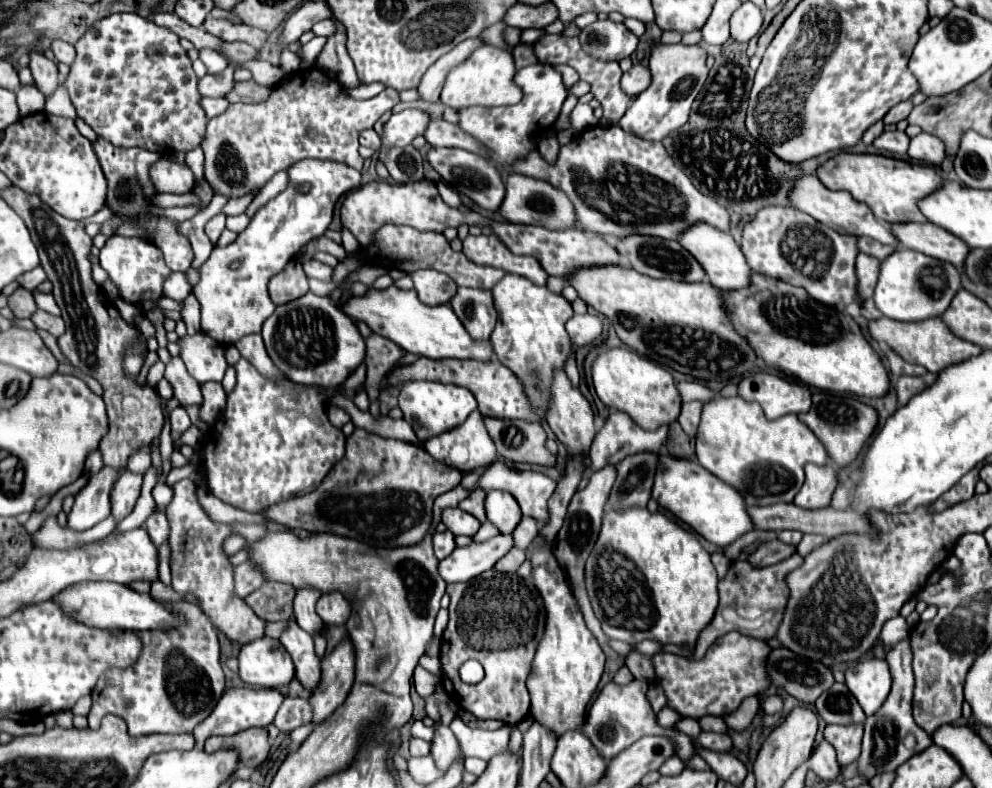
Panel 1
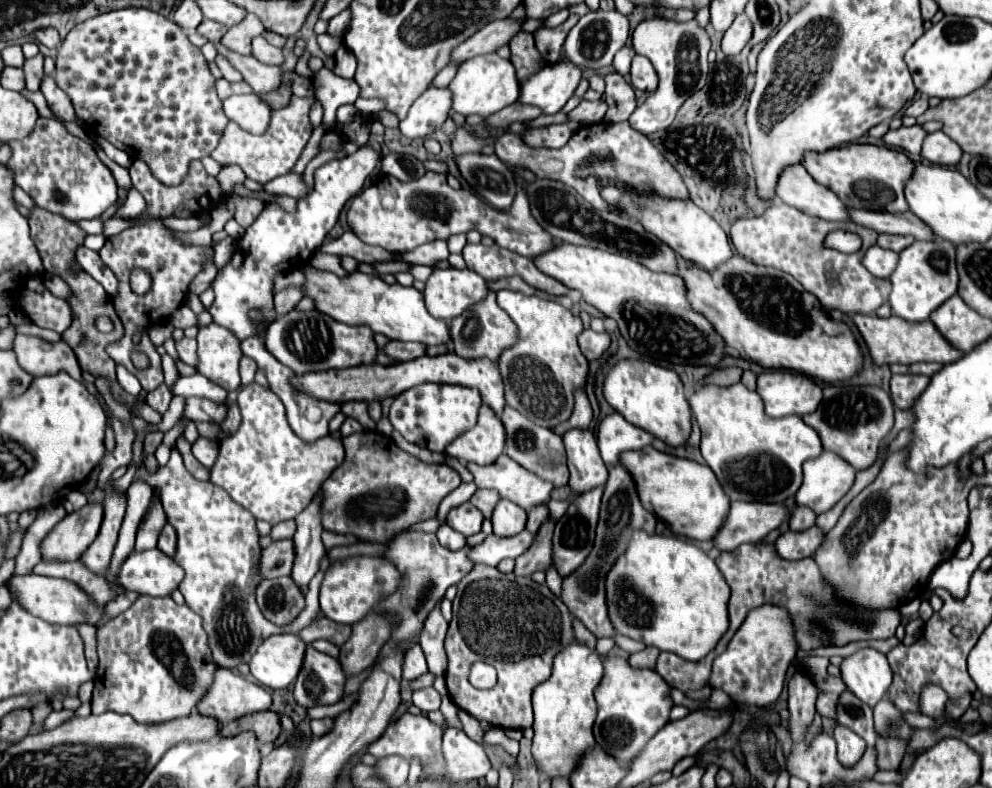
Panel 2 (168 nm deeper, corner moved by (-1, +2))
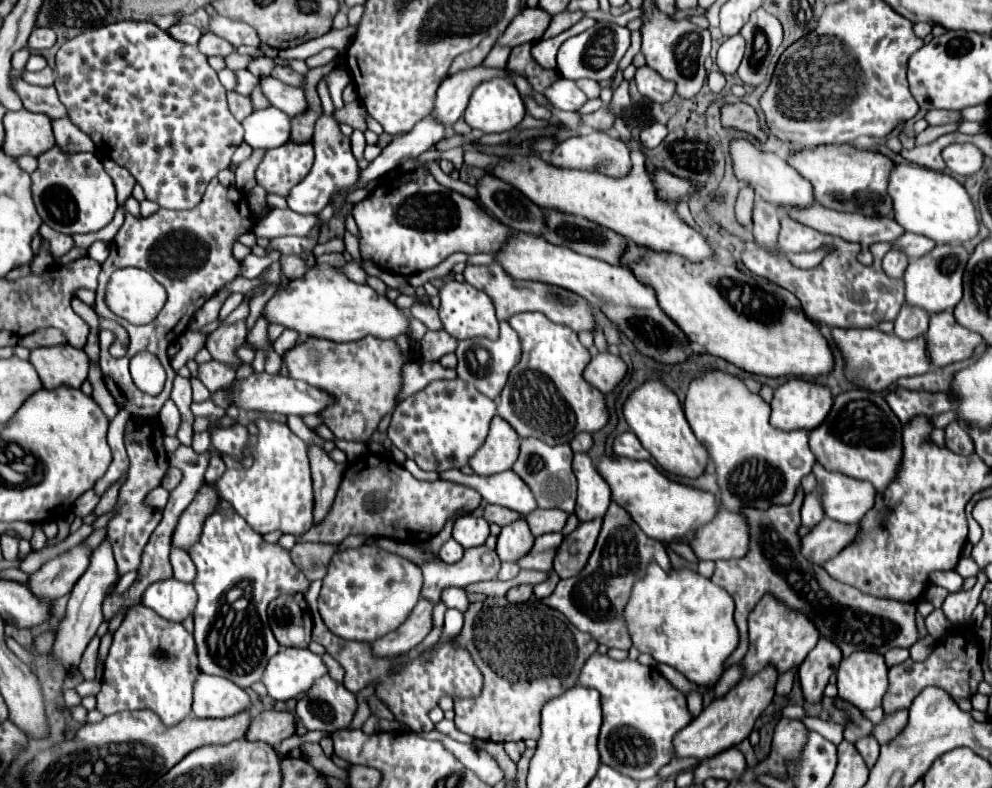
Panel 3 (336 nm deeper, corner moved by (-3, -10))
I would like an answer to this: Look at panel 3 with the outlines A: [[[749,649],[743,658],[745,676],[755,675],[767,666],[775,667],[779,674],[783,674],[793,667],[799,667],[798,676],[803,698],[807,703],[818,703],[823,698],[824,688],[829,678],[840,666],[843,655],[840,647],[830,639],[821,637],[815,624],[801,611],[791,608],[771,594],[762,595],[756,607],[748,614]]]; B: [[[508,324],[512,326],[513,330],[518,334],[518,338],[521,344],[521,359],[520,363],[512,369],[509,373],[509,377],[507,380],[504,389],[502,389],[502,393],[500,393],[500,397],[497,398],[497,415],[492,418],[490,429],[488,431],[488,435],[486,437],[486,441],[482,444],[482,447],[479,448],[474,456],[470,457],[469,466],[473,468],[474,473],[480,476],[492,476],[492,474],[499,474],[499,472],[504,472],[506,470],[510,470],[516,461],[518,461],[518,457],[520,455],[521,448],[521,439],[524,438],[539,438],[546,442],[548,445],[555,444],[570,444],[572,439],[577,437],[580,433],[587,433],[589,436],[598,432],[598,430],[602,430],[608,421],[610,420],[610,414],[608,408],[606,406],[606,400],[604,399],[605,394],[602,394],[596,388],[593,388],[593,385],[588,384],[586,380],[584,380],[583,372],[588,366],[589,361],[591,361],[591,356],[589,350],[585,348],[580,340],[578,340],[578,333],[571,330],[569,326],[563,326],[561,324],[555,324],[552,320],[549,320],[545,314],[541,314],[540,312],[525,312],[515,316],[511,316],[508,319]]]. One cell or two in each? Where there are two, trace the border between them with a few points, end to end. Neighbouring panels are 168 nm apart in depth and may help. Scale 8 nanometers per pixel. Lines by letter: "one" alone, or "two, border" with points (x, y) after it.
A: two, border (821, 637), (803, 658), (799, 667)
B: two, border (496, 415), (499, 415), (521, 438)

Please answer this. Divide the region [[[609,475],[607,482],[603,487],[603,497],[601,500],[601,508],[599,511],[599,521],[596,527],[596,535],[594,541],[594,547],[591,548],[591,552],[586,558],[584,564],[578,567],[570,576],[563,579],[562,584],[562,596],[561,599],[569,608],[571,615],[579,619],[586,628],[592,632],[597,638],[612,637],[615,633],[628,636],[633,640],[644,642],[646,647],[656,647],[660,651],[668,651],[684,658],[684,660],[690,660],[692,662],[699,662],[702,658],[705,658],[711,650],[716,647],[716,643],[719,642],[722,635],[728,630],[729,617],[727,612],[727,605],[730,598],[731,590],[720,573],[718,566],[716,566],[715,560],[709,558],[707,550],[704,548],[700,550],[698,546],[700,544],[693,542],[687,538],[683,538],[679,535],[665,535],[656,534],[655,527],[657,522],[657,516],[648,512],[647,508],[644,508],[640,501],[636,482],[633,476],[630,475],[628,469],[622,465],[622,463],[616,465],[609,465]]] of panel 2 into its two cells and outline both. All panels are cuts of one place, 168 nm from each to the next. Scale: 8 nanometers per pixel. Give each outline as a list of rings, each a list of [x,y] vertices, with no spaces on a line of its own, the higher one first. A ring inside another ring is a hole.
[[[622,463],[609,465],[608,469],[609,475],[603,487],[594,547],[591,548],[584,564],[563,579],[561,596],[571,615],[579,619],[597,638],[612,637],[615,634],[606,607],[606,573],[613,567],[618,556],[625,552],[632,531],[642,529],[648,533],[655,533],[657,522],[657,516],[648,512],[641,503],[636,482],[628,469]]]
[[[642,529],[632,531],[625,552],[606,573],[606,607],[615,633],[692,662],[699,662],[716,647],[729,627],[727,605],[731,590],[715,560],[709,558],[706,548],[700,550],[698,546],[700,544],[675,534],[648,533]]]

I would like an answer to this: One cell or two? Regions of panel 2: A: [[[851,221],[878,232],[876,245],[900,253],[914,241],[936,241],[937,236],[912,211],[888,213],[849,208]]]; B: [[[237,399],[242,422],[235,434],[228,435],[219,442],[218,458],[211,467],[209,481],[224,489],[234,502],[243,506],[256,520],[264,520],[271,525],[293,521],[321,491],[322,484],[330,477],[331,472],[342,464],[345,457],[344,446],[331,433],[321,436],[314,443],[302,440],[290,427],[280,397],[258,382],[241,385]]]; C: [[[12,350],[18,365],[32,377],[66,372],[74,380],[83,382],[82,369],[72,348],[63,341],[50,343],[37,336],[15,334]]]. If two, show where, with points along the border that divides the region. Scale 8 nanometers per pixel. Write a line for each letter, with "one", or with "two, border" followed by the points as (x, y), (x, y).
A: two, border (879, 235), (881, 233), (909, 235), (914, 240)
B: one
C: one

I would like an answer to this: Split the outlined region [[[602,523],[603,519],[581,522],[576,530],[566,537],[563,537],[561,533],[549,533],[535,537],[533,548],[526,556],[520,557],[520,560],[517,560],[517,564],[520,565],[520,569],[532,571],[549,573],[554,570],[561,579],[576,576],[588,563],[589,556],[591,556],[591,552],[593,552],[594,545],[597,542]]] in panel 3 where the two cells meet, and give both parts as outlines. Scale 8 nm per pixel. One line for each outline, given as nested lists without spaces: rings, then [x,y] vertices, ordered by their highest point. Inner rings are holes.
[[[603,519],[581,522],[570,535],[563,537],[553,561],[553,570],[561,579],[576,576],[588,563],[601,530]]]
[[[549,533],[535,537],[533,548],[524,557],[517,560],[520,569],[549,573],[553,570],[553,561],[557,548],[563,541],[563,534]]]

